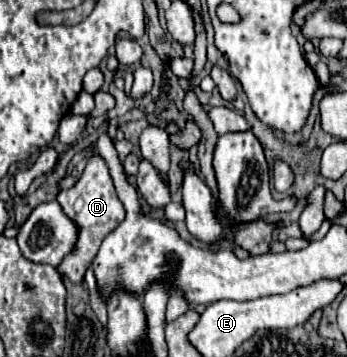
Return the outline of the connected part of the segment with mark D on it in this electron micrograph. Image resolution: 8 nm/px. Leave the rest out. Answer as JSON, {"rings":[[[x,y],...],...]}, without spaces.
{"rings":[[[93,155],[83,171],[83,175],[79,177],[77,185],[73,189],[65,189],[59,193],[57,201],[61,203],[63,211],[79,225],[79,239],[75,245],[75,251],[69,253],[63,263],[59,265],[59,273],[69,277],[75,283],[83,281],[83,275],[87,271],[87,265],[93,261],[93,257],[99,251],[101,241],[125,219],[125,209],[123,203],[119,201],[119,197],[115,195],[115,187],[113,187],[113,179],[109,175],[107,163],[101,155]]]}

